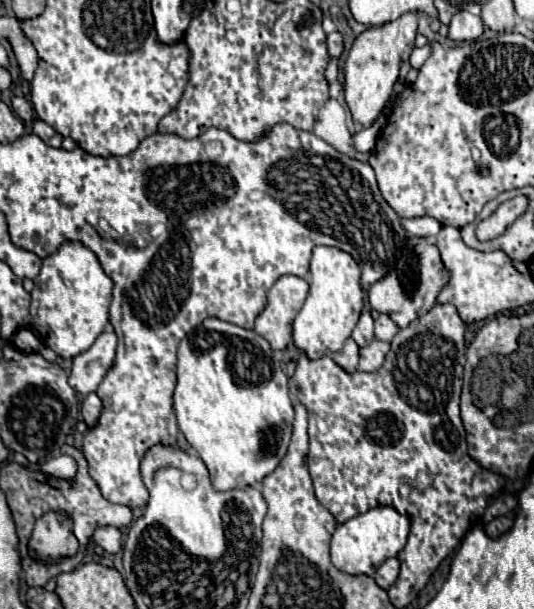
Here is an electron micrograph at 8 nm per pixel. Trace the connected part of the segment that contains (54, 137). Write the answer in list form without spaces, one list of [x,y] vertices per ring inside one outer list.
[[[35,120],[35,124],[33,124],[33,132],[35,132],[47,146],[61,148],[61,140],[63,140],[63,136],[61,136],[57,130],[53,130],[49,124],[45,124],[43,120]]]

